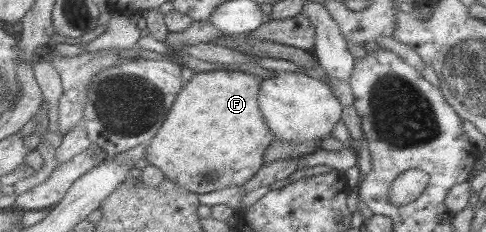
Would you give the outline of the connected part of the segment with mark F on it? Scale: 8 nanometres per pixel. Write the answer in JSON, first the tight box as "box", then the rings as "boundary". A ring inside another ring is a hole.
{"box":[145,67,275,194],"boundary":[[[230,67],[195,73],[177,96],[162,129],[148,142],[145,154],[148,164],[157,167],[164,178],[198,194],[246,184],[264,166],[266,151],[275,140],[259,102],[263,80],[254,78],[252,70],[250,75],[247,69]]]}

